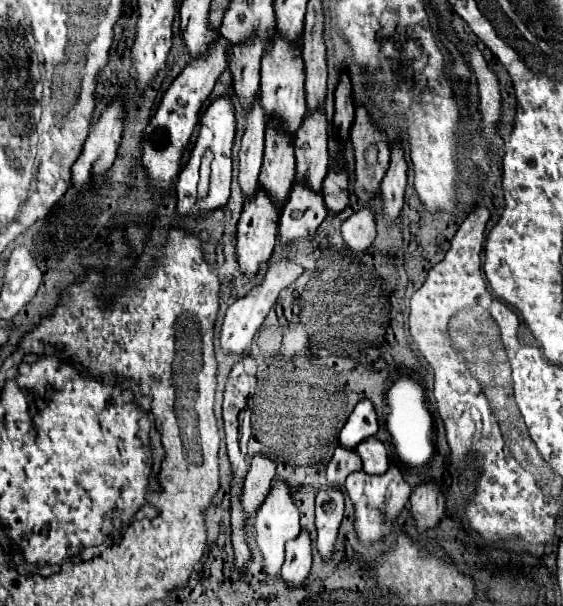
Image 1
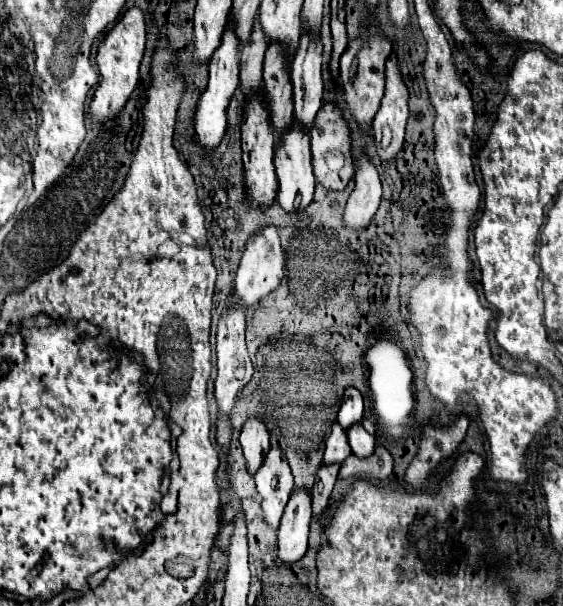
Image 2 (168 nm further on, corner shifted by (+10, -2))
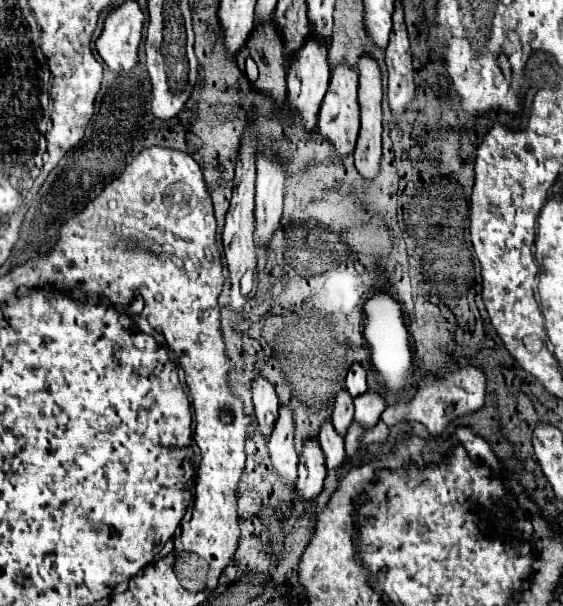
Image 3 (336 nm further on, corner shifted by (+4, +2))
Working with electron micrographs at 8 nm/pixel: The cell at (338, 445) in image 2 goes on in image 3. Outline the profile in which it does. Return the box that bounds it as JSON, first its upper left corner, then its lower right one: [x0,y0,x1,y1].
[333,390,353,436]

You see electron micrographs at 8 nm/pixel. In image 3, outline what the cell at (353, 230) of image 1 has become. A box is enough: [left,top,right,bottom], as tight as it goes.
[355,58,381,180]

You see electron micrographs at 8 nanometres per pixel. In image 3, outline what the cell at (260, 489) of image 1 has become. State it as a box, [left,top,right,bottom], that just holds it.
[253,378,279,438]

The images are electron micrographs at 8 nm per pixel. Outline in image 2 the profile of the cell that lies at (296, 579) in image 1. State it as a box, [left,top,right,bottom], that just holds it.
[279,488,311,562]

